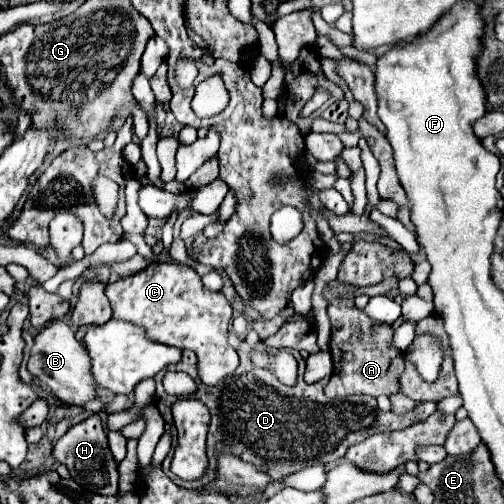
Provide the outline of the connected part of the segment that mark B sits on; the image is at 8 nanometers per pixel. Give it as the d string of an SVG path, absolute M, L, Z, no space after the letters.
M54 320L48 326L44 326L34 336L34 346L30 352L28 372L32 378L36 378L40 384L46 384L56 398L60 398L66 406L82 406L84 402L96 398L96 386L92 382L90 374L90 356L82 342L76 340L72 326L68 326L64 320Z

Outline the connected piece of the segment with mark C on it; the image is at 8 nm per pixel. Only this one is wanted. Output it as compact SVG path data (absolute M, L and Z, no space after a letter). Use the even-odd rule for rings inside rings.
M150 264L130 278L120 278L108 284L106 296L112 304L114 318L146 328L150 340L194 350L200 368L198 376L204 384L214 386L238 368L238 354L226 340L232 308L224 294L206 290L200 276L186 264Z

